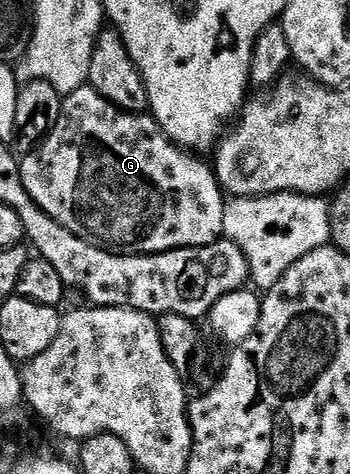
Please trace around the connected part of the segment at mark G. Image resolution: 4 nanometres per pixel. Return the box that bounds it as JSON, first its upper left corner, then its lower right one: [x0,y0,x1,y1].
[19,85,225,255]

